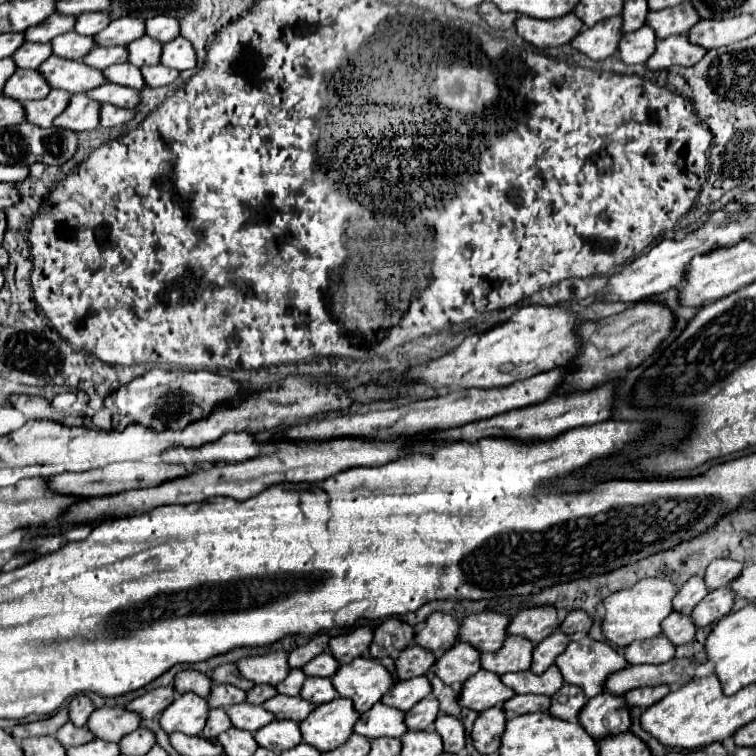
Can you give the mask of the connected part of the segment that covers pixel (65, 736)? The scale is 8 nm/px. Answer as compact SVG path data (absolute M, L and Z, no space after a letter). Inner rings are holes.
M65 724L65 726L61 726L61 730L57 732L57 740L65 746L65 748L69 748L69 746L81 746L81 744L87 744L87 742L91 742L95 736L83 726L83 728L77 728L77 726L73 726L73 724Z

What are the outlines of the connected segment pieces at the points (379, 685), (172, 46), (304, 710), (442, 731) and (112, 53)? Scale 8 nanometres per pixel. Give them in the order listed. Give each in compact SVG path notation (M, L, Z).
M357 658L341 666L331 678L339 696L353 700L359 714L367 712L393 686L391 674L373 658Z
M177 36L171 42L163 44L161 64L167 66L167 68L175 68L175 70L181 72L181 70L195 68L197 56L195 56L193 46L189 44L189 40L185 40L183 36Z
M273 696L263 704L269 712L273 712L277 718L281 720L293 720L293 722L301 722L305 720L305 716L309 716L309 712L315 708L313 702L301 700L301 696Z
M437 716L435 730L443 740L443 752L457 754L465 748L465 728L463 724L453 716Z
M113 46L113 48L93 48L89 52L89 56L83 58L83 62L91 68L97 70L105 70L111 64L119 64L119 62L127 62L127 48L125 46Z

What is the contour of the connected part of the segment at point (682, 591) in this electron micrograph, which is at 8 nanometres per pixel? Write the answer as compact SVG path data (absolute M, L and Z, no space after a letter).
M701 576L689 578L679 590L677 596L673 598L673 610L679 614L691 614L693 608L707 596L709 590L705 590L705 584Z

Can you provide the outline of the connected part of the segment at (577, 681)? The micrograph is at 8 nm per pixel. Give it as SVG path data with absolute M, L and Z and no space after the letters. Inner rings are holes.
M585 636L581 640L571 640L565 652L557 656L555 666L567 684L579 686L585 698L593 698L601 694L601 680L605 680L609 672L625 668L627 662L609 644Z

